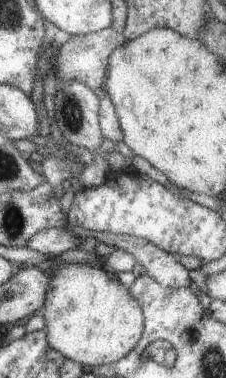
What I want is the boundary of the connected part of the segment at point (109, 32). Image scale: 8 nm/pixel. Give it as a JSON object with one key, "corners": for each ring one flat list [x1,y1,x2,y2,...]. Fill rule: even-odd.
{"corners":[[112,27,104,28,88,35,74,35,60,46,58,57,54,61,56,79,66,84,70,80,80,81,88,85,92,91,101,88,106,83,106,71,110,54,126,43,123,33,116,33]]}

